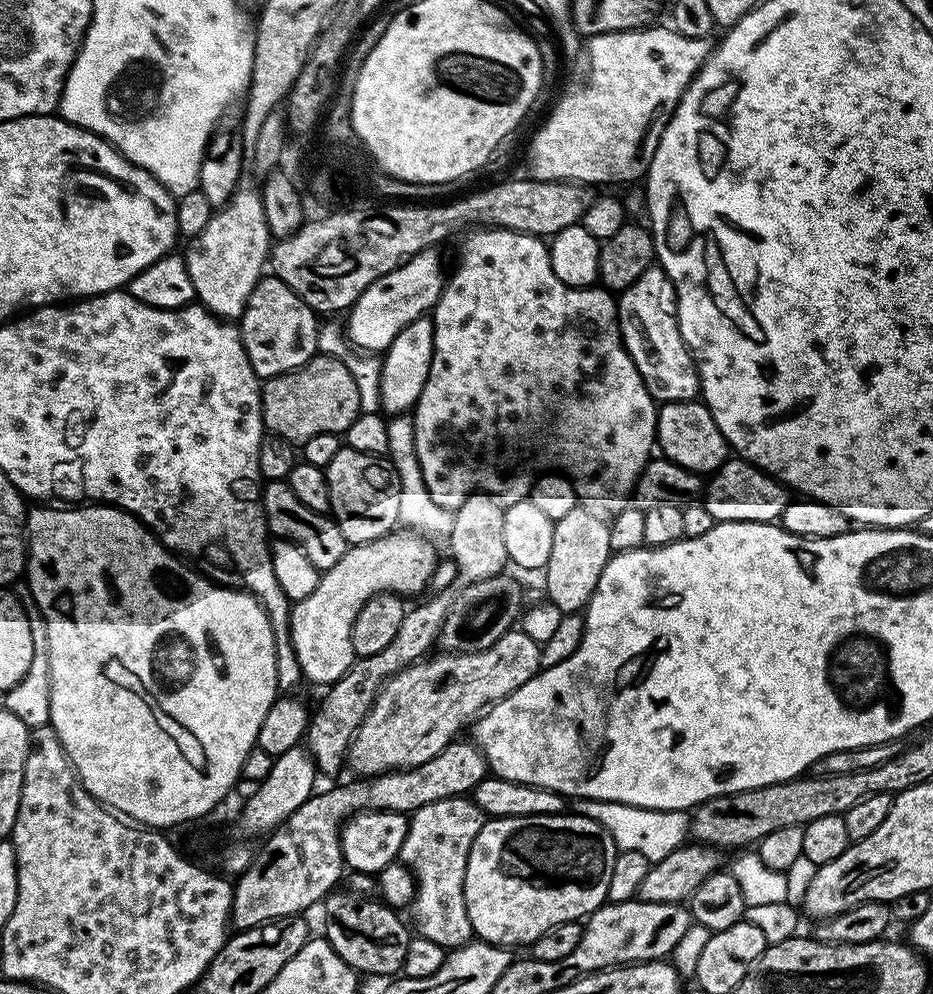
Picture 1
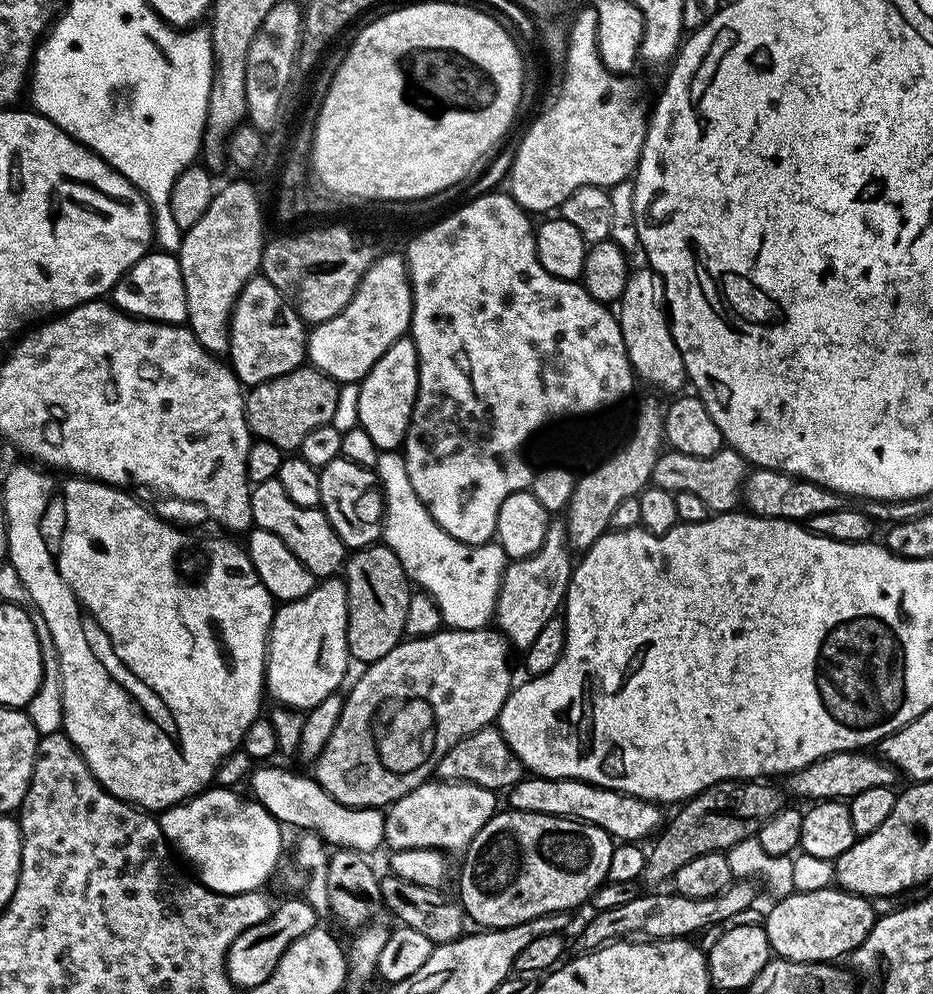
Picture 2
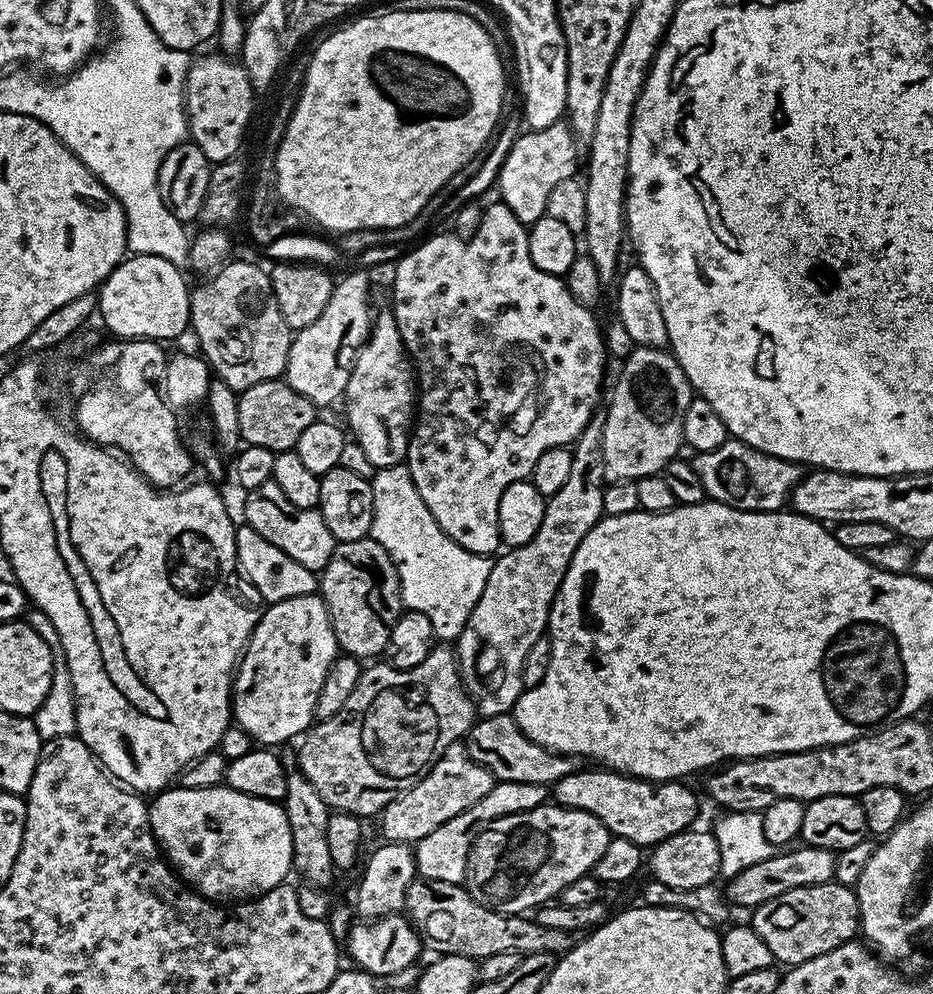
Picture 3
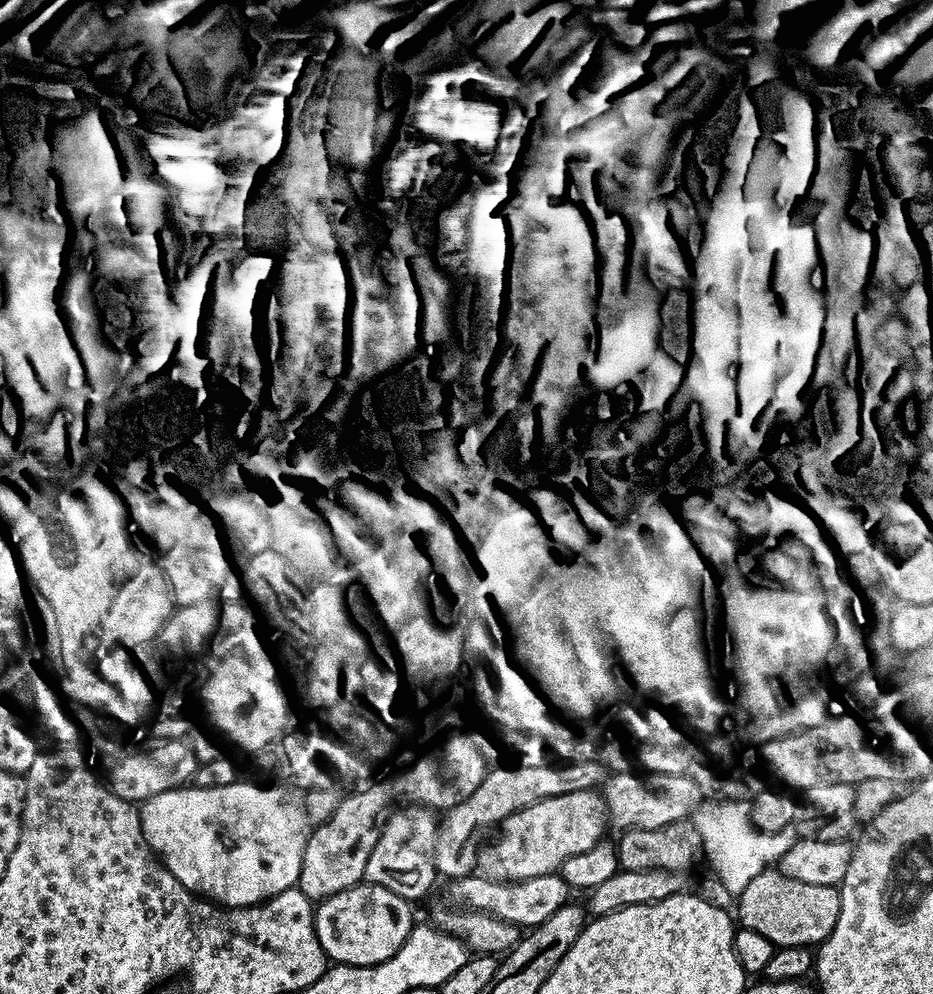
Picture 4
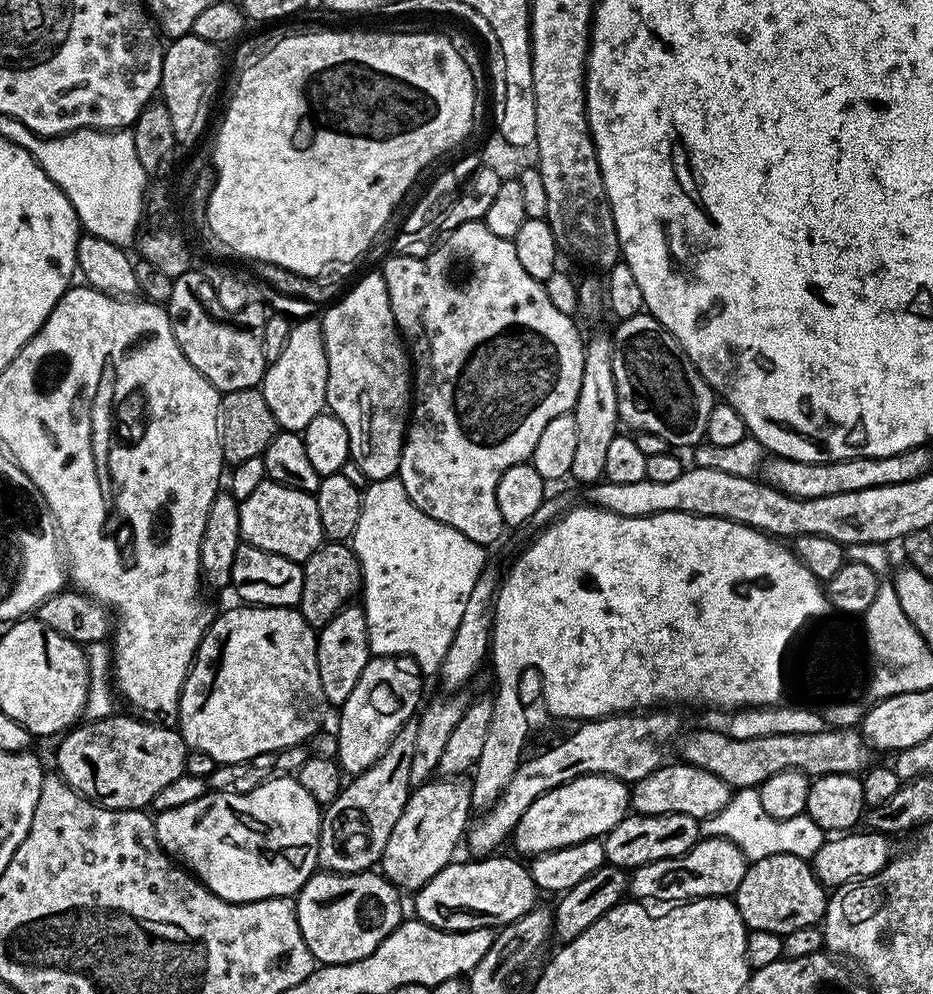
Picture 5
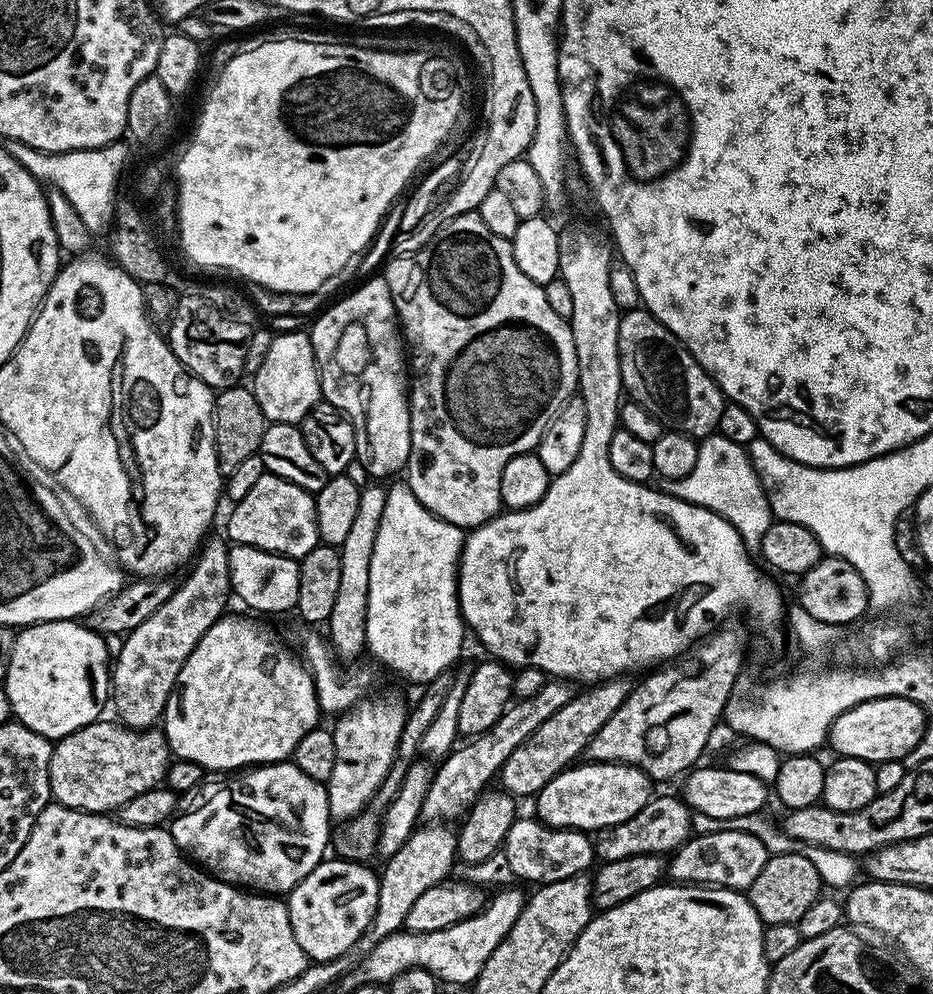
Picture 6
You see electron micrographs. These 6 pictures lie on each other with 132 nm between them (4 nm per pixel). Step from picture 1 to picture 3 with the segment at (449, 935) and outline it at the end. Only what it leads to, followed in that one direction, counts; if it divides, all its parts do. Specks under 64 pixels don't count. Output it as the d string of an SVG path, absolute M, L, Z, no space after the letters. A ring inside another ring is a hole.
M463 743L451 744L438 758L438 762L410 790L402 792L400 796L384 807L382 815L379 817L380 828L384 831L383 839L394 844L415 845L416 841L426 838L433 830L438 830L442 822L450 822L462 810L474 806L486 794L490 794L494 783L494 778L490 770L478 766L474 758L470 758L467 747Z

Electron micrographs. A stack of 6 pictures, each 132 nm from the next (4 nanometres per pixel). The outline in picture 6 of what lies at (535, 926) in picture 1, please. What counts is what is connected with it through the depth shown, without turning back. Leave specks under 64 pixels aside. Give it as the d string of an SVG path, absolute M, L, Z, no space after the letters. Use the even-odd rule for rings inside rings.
M580 762L575 766L569 766L560 772L541 792L536 793L535 819L541 820L550 828L575 828L589 834L595 833L601 828L609 828L618 822L626 822L626 818L634 818L642 806L646 806L654 795L654 782L640 768L629 764L601 764L599 762Z

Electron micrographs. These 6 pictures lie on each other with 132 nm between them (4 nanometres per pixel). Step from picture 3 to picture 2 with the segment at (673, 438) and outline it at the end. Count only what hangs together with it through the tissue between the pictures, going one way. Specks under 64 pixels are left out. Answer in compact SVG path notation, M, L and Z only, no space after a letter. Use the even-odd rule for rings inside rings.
M648 396L636 412L636 425L632 428L632 437L617 452L612 452L593 472L581 475L574 486L574 494L566 509L566 524L570 529L570 543L573 549L587 550L598 542L598 538L612 528L614 509L625 498L639 496L649 487L654 462L658 462L665 447L664 413L662 404Z

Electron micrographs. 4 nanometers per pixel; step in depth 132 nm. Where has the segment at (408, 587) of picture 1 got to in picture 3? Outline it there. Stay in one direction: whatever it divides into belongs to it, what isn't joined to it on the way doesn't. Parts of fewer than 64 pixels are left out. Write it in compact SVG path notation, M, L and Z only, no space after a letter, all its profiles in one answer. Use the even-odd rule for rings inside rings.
M320 595L286 598L277 604L268 604L258 626L248 637L234 673L232 715L235 723L260 746L276 746L272 744L280 744L283 740L295 741L301 734L307 733L316 715L322 682L326 682L326 674L337 655L330 614Z

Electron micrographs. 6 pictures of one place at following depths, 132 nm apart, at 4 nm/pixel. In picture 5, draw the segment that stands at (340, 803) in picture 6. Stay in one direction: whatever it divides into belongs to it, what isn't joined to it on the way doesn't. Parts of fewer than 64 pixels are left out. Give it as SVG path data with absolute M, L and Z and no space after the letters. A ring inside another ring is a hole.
M369 657L357 685L338 710L340 718L336 729L336 760L347 775L362 773L373 765L385 753L386 746L401 726L413 719L423 701L422 681L421 675L400 670L396 657Z

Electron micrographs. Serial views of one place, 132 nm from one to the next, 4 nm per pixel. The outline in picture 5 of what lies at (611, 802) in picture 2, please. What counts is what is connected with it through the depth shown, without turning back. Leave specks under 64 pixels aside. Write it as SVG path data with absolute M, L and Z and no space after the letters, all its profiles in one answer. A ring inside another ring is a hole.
M683 762L665 763L658 770L646 774L646 778L636 781L630 788L630 808L641 816L654 814L690 814L703 821L709 816L721 812L730 802L733 789L728 787L722 778L710 774L710 770L702 770L698 766L690 766Z

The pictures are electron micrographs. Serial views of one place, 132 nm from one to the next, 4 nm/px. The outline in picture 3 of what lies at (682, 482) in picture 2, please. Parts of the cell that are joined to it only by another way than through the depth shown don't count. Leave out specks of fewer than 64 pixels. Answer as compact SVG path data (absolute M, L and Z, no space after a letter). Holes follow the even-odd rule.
M735 438L718 446L718 450L695 453L690 463L702 481L704 495L709 501L747 512L781 511L802 479L801 465L754 450Z

